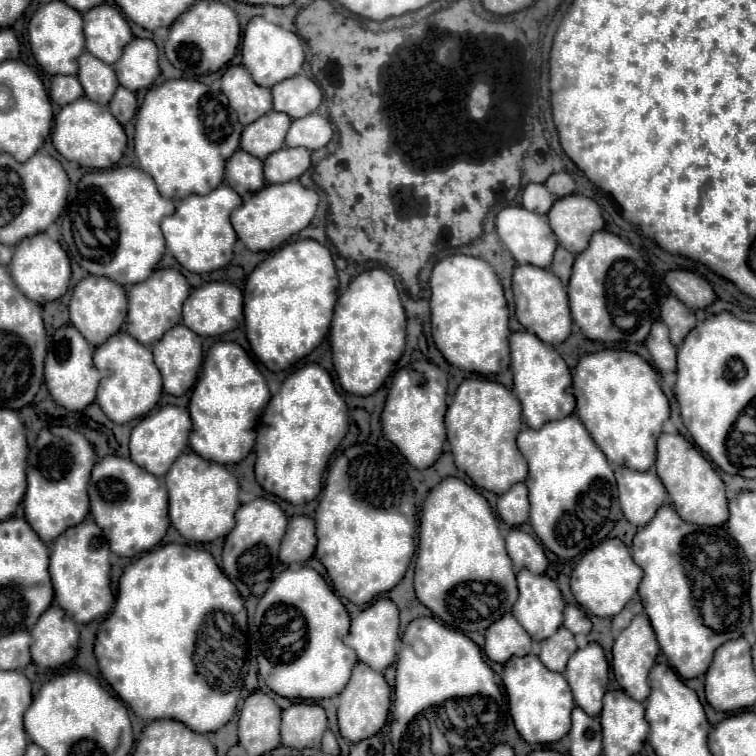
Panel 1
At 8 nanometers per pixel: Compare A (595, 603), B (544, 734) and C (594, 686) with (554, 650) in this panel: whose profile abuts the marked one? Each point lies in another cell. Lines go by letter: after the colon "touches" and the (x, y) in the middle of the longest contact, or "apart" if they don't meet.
A: apart
B: touches (547, 666)
C: touches (568, 659)

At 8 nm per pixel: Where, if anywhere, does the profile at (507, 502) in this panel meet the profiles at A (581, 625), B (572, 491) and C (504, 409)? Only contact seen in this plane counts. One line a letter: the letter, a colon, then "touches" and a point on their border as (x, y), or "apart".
A: apart
B: touches (528, 501)
C: touches (510, 487)

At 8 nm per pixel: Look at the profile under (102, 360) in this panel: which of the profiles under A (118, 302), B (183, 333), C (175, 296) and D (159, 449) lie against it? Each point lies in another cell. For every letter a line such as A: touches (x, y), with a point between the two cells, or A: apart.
A: touches (108, 338)
B: touches (157, 368)
C: touches (135, 338)
D: touches (146, 414)

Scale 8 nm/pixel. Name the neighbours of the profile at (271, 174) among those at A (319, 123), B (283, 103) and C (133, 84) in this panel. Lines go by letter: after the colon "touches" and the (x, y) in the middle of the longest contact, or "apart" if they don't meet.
A: touches (299, 146)
B: apart
C: apart

